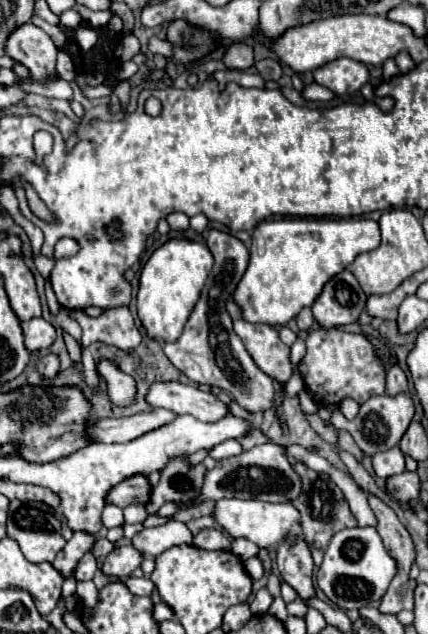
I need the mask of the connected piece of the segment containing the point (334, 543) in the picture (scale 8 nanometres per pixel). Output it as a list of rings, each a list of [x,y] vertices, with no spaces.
[[[352,527],[336,533],[324,553],[324,561],[318,569],[316,581],[324,595],[340,609],[360,609],[380,601],[398,573],[396,561],[386,551],[378,531],[374,527]]]

